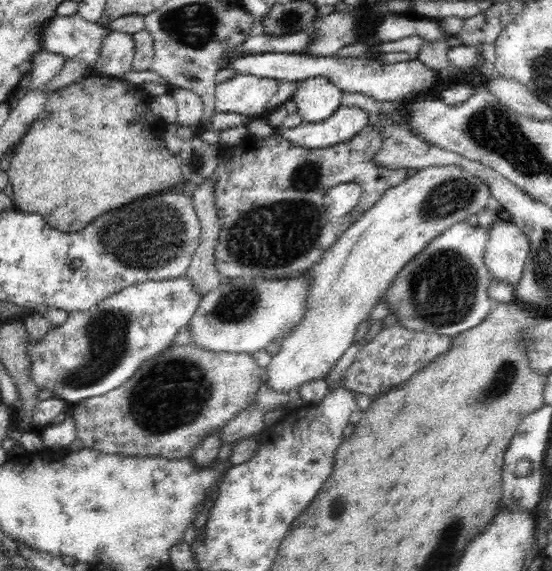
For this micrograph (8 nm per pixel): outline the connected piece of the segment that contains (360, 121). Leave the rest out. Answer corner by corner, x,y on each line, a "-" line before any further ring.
341,105
328,119
318,123
303,121
292,129
280,126
274,135
306,149
322,149
356,137
368,125
368,117
368,113
358,107

